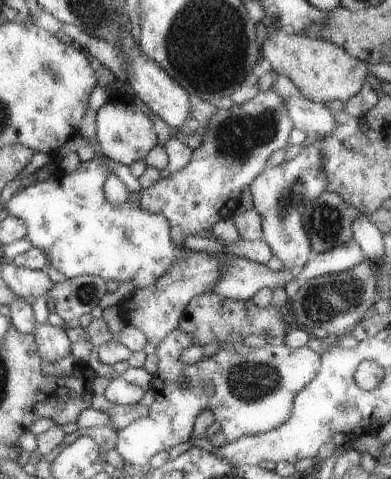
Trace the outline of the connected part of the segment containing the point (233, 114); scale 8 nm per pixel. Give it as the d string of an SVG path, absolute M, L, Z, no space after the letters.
M259 91L252 99L228 109L218 109L202 130L202 140L192 150L190 159L183 168L161 177L155 184L142 188L136 195L137 206L145 212L161 215L168 222L172 243L181 246L183 238L192 234L205 235L212 224L233 216L237 209L241 191L265 168L265 162L272 153L281 153L285 148L287 136L293 128L284 109L284 100L274 91Z

